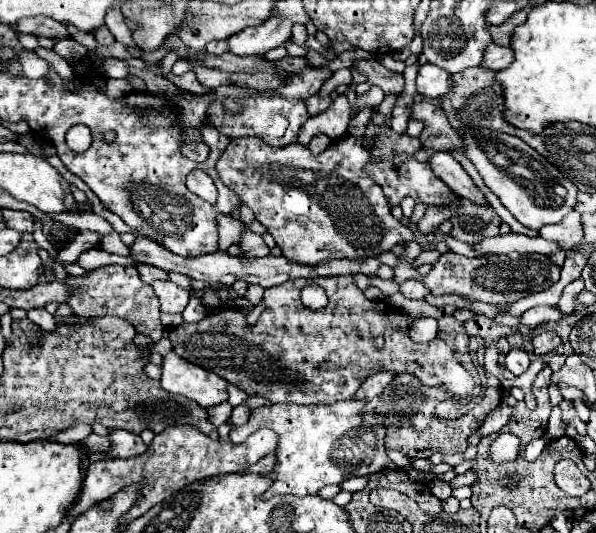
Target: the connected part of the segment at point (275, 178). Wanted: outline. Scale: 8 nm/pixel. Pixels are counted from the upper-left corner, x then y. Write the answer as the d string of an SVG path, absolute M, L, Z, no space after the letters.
M348 135L348 137L340 137L336 141L332 141L320 155L314 155L308 145L302 145L302 143L290 143L286 147L270 147L268 143L264 143L262 139L258 137L238 137L238 139L232 139L230 145L226 147L226 151L220 155L218 163L216 163L216 171L218 171L218 177L232 189L238 193L238 197L242 199L244 205L248 205L254 213L256 213L256 219L266 225L268 233L274 237L276 245L282 249L282 255L294 263L306 263L310 267L322 263L322 261L330 261L330 259L360 259L360 257L376 257L384 251L390 251L394 245L398 243L408 243L408 241L414 241L414 233L408 225L402 225L396 217L392 217L390 213L390 205L388 205L388 199L382 191L382 187L378 187L378 183L374 183L374 179L370 179L370 175L366 175L366 165L370 163L370 149L368 149L368 143L366 139L362 137L354 137L354 135Z

